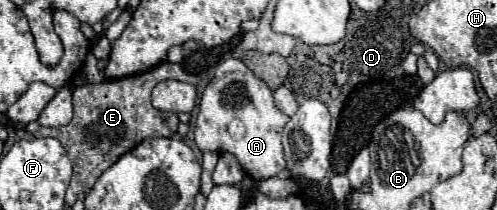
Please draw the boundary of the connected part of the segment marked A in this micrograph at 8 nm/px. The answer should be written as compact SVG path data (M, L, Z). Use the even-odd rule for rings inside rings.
M231 57L217 67L215 77L203 91L195 123L195 143L203 153L231 153L251 179L261 181L285 169L281 133L287 121L289 117L275 107L273 93L267 85L259 81L243 61Z

